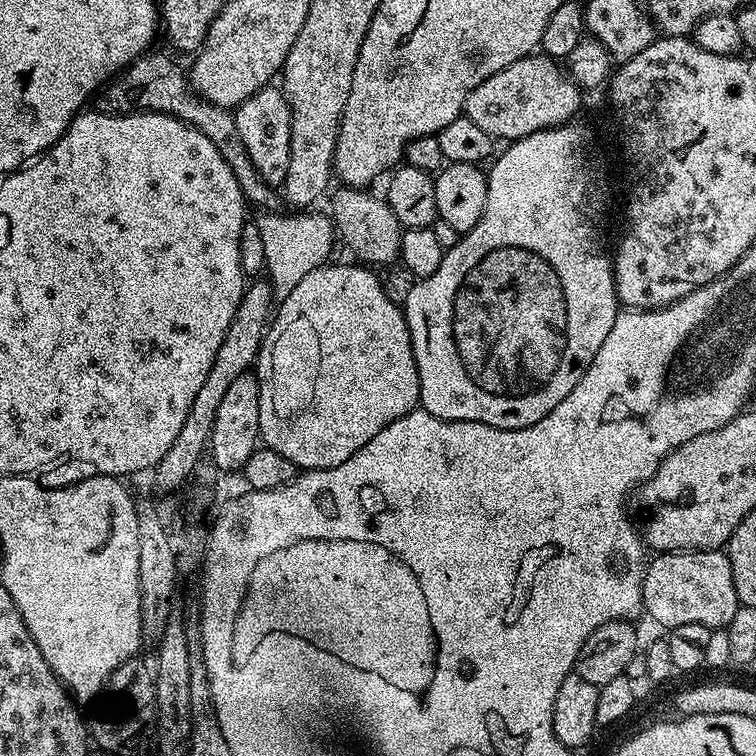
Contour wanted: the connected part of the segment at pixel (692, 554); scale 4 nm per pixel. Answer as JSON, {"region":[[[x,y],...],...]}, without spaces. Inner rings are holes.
{"region":[[[702,548],[686,552],[661,552],[647,561],[648,569],[643,569],[640,589],[644,599],[643,611],[652,620],[657,620],[670,630],[674,626],[686,626],[686,622],[702,622],[710,629],[727,629],[730,618],[742,607],[738,590],[734,588],[734,570],[730,568],[727,551],[715,548]]]}

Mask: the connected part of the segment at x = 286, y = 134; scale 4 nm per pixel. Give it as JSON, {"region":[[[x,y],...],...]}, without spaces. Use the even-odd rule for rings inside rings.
{"region":[[[279,87],[260,88],[246,102],[234,109],[238,138],[242,138],[242,146],[246,146],[246,154],[250,154],[250,162],[258,170],[258,174],[270,185],[283,185],[286,178],[286,166],[290,166],[290,122],[292,111],[288,100]]]}

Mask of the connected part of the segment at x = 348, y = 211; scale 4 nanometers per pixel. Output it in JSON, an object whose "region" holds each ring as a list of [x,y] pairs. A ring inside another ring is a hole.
{"region":[[[340,186],[337,187],[337,189],[338,190],[336,193],[334,193],[335,191],[331,193],[331,196],[332,195],[333,196],[332,196],[332,212],[330,211],[330,219],[336,229],[336,235],[342,241],[342,244],[345,244],[345,246],[348,247],[349,250],[352,251],[353,254],[357,256],[357,257],[353,256],[357,261],[363,262],[365,265],[377,266],[376,264],[392,264],[394,262],[396,264],[397,261],[401,259],[400,238],[401,238],[402,229],[400,227],[400,223],[398,222],[398,218],[394,218],[394,210],[390,210],[390,206],[388,205],[387,199],[385,199],[383,195],[375,196],[374,193],[368,192],[372,190],[365,190],[364,188],[350,188],[347,186]]]}

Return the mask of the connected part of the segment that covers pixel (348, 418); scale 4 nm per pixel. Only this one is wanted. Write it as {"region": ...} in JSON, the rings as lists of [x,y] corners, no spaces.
{"region":[[[359,263],[352,264],[323,264],[318,270],[310,270],[294,290],[282,301],[279,301],[274,315],[264,334],[264,341],[260,347],[260,354],[254,365],[254,375],[260,393],[258,394],[258,426],[260,427],[260,439],[263,447],[282,454],[290,463],[295,464],[297,469],[307,470],[310,468],[329,468],[330,466],[342,466],[346,458],[353,456],[378,430],[382,430],[390,422],[402,418],[408,412],[413,411],[420,402],[420,383],[418,382],[418,366],[412,349],[412,339],[408,324],[404,321],[404,314],[399,303],[396,304],[384,293],[380,280],[375,276],[373,269],[361,266]]]}

